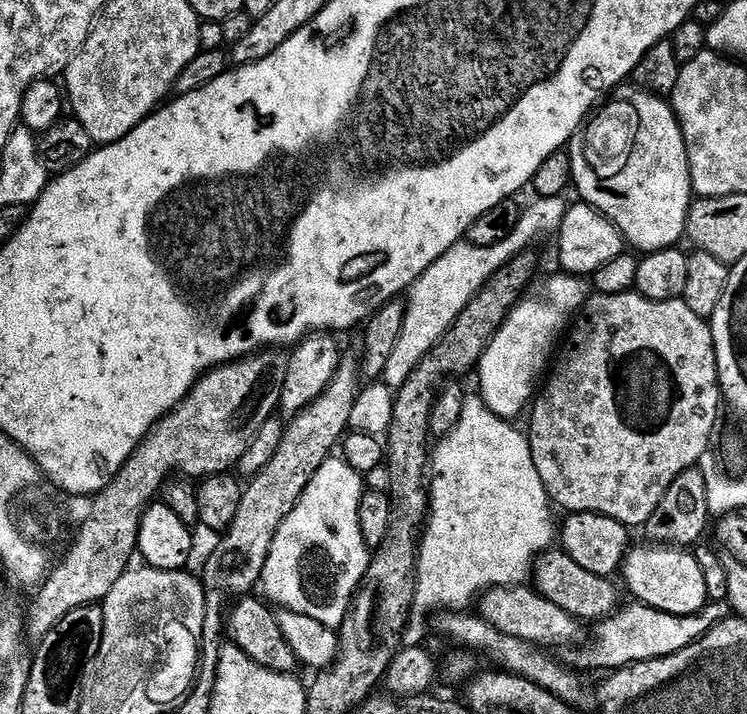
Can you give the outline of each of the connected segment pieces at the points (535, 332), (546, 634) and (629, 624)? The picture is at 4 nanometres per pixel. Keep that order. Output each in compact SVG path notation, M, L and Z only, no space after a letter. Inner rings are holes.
M571 274L559 275L540 281L537 279L523 293L505 318L504 325L492 335L488 349L480 359L478 395L493 414L504 420L511 421L516 418L512 416L518 415L524 407L525 411L533 403L538 381L549 371L562 337L569 331L574 317L590 295L587 279Z
M528 586L491 589L479 597L479 604L479 615L488 620L490 626L502 630L502 634L522 638L531 644L541 646L572 644L580 636L581 621L566 610L562 610L562 606L554 606L554 602L550 602L545 596L541 596L539 592Z
M632 602L629 605L629 608L621 607L608 619L601 620L595 625L596 645L589 652L581 654L581 665L579 664L581 669L608 668L607 670L615 670L627 668L629 664L666 658L686 646L703 641L705 639L703 636L719 620L727 621L730 616L730 609L724 602L709 603L703 612L694 616L666 614L662 610L654 610L639 602Z

